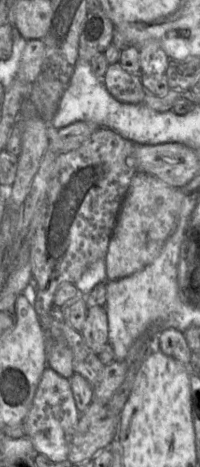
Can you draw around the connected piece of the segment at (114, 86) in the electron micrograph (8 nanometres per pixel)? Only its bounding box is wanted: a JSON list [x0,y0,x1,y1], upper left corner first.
[104,62,147,104]

